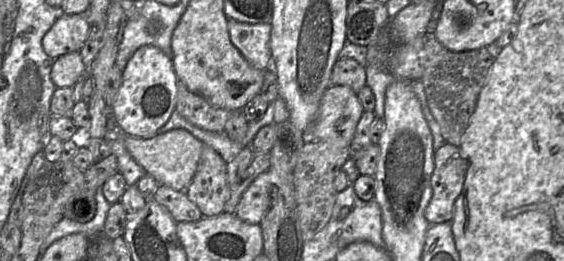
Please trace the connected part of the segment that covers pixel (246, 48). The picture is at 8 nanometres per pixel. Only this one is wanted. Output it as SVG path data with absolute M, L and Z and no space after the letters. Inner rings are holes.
M228 19L227 28L232 44L251 66L263 71L270 67L272 64L270 23L250 24Z

